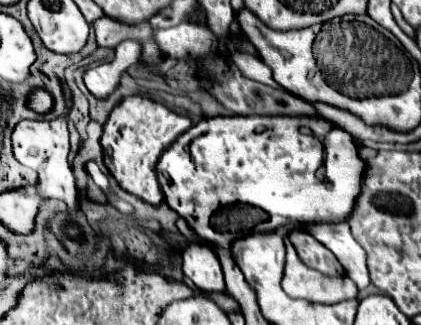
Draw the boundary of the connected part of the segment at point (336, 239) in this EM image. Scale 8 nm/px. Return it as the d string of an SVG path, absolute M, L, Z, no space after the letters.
M348 223L332 225L312 225L312 229L306 229L312 233L320 243L324 243L340 261L344 267L346 275L352 277L358 289L366 289L370 285L370 275L368 275L368 265L366 265L366 251L360 247L360 243L352 237Z

